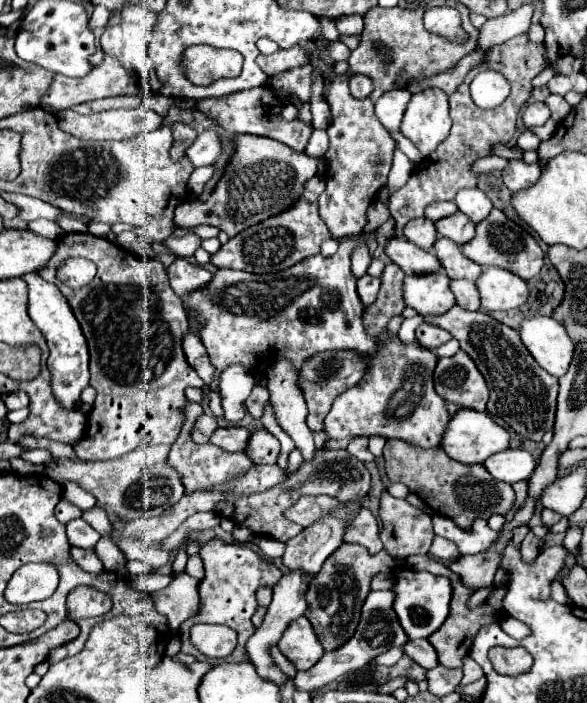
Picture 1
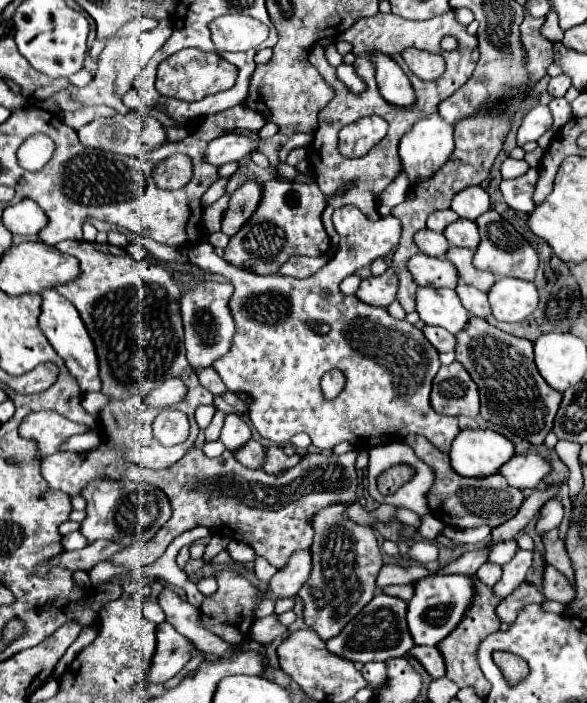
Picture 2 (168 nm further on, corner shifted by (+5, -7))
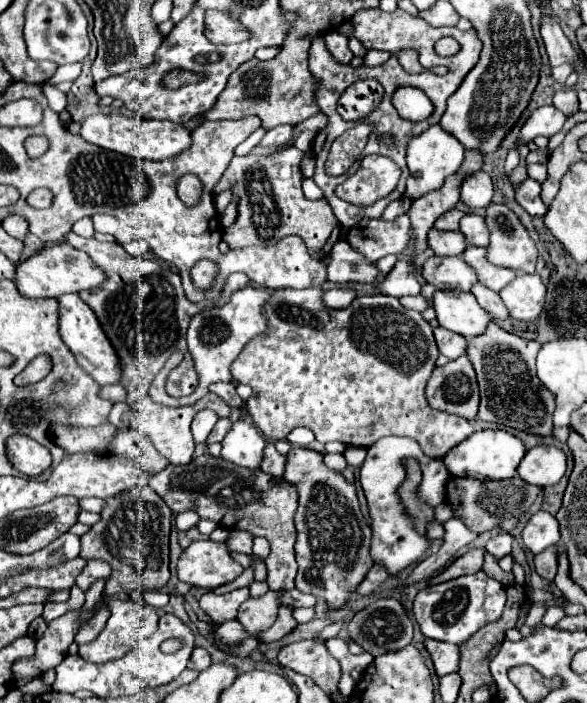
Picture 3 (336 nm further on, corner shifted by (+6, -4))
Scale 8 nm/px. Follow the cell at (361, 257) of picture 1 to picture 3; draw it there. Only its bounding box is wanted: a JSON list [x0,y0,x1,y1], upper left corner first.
[324,288,356,308]

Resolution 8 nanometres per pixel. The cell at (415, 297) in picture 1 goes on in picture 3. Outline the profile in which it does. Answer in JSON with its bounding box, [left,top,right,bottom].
[432,290,492,340]

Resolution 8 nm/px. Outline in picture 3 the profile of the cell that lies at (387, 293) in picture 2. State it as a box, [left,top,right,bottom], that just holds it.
[376,260,420,296]

